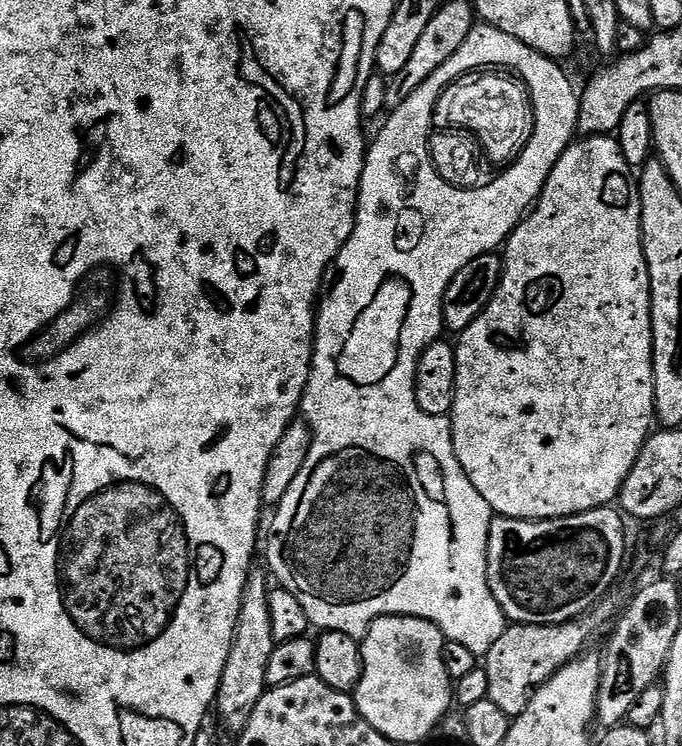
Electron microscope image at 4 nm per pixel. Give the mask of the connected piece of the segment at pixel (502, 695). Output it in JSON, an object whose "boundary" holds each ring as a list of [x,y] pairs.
{"boundary":[[[575,619],[567,620],[565,624],[513,623],[505,627],[502,638],[490,646],[487,656],[482,660],[486,678],[489,679],[487,699],[500,707],[502,714],[510,718],[520,716],[536,689],[589,647],[588,635],[592,628],[580,623],[584,622]]]}

